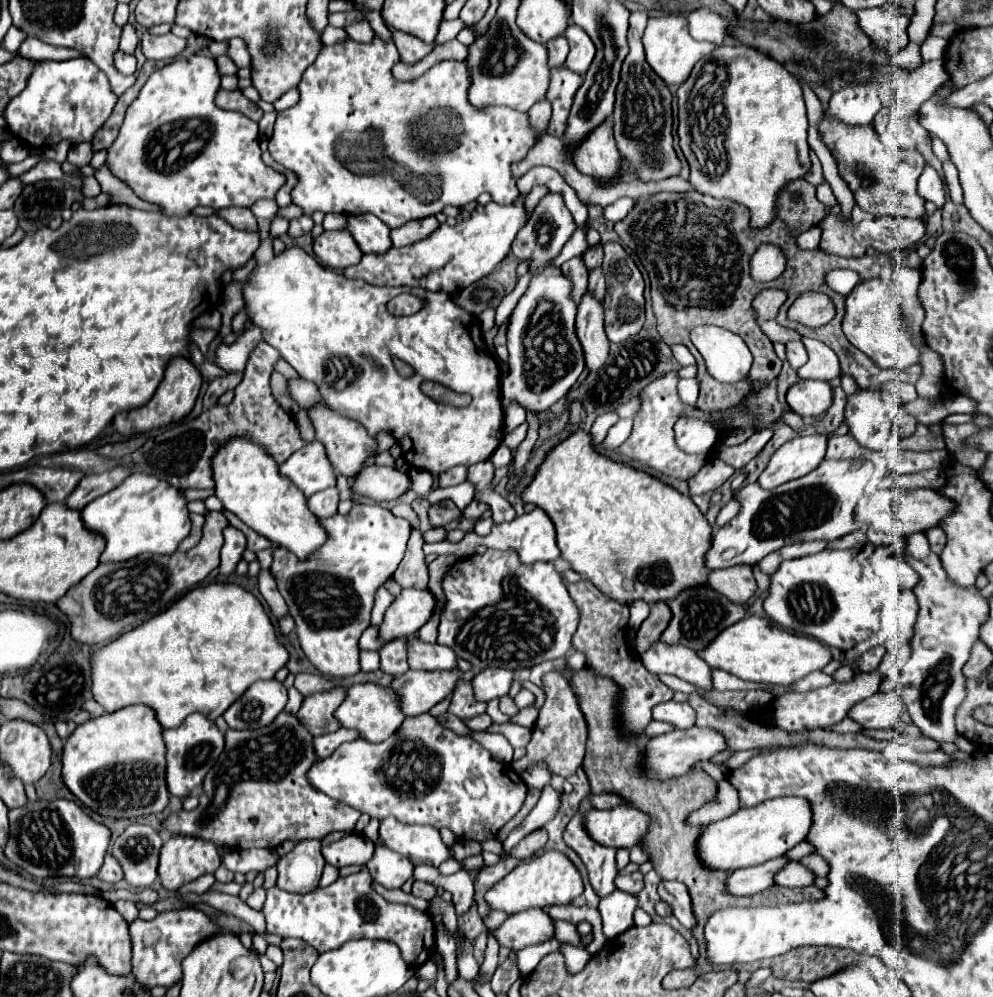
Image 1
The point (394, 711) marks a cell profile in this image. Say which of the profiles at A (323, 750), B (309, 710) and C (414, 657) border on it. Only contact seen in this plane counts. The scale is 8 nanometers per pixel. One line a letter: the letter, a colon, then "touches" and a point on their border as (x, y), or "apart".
A: touches (351, 728)
B: touches (338, 707)
C: apart

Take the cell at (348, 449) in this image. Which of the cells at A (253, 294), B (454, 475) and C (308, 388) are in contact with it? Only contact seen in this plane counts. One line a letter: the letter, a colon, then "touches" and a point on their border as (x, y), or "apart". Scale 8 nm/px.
A: touches (351, 419)
B: apart
C: touches (315, 406)

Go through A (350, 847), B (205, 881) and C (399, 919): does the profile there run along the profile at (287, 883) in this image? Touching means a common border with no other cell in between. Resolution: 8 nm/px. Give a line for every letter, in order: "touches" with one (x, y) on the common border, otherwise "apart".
A: touches (322, 853)
B: apart
C: touches (294, 892)

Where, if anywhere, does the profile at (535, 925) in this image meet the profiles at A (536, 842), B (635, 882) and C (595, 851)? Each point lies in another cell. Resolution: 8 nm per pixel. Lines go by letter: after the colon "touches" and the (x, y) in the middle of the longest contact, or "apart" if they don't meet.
A: apart
B: apart
C: apart

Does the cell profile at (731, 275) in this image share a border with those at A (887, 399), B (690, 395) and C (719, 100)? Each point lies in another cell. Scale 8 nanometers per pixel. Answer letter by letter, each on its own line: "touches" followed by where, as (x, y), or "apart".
A: touches (870, 386)
B: touches (698, 392)
C: touches (747, 208)

